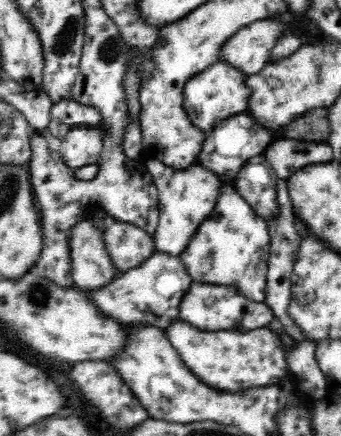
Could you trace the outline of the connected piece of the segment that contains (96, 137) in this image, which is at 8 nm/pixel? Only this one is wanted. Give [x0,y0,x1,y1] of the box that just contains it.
[59,127,102,169]

